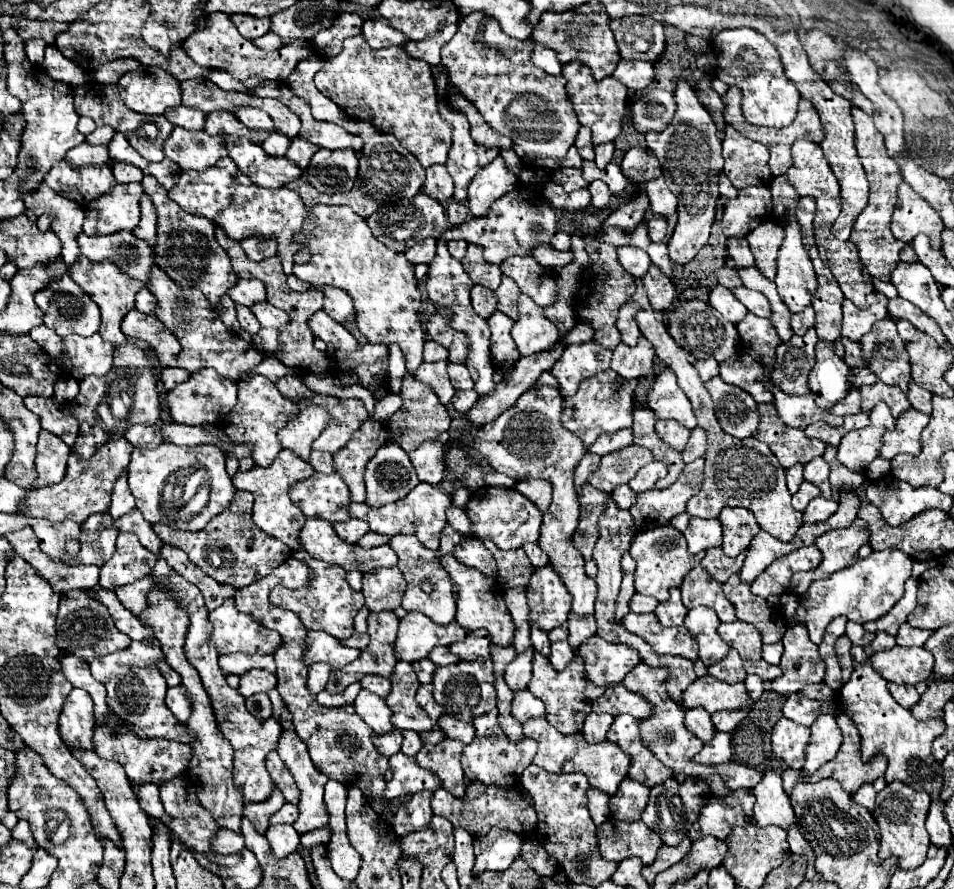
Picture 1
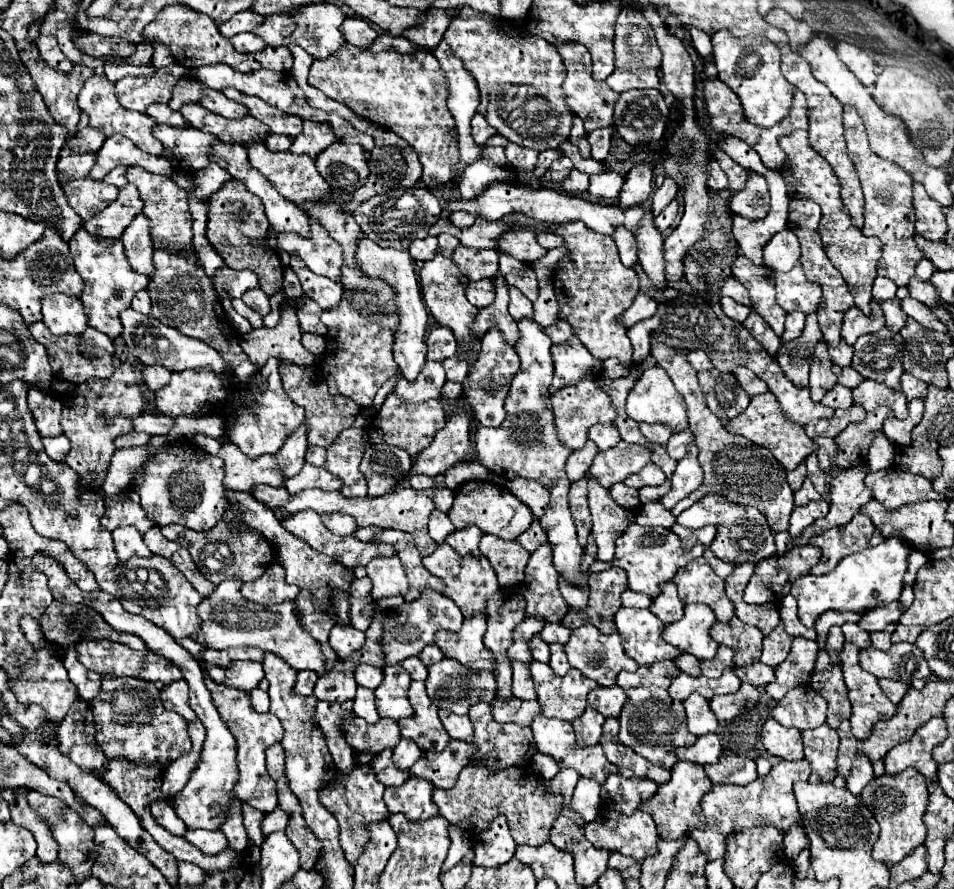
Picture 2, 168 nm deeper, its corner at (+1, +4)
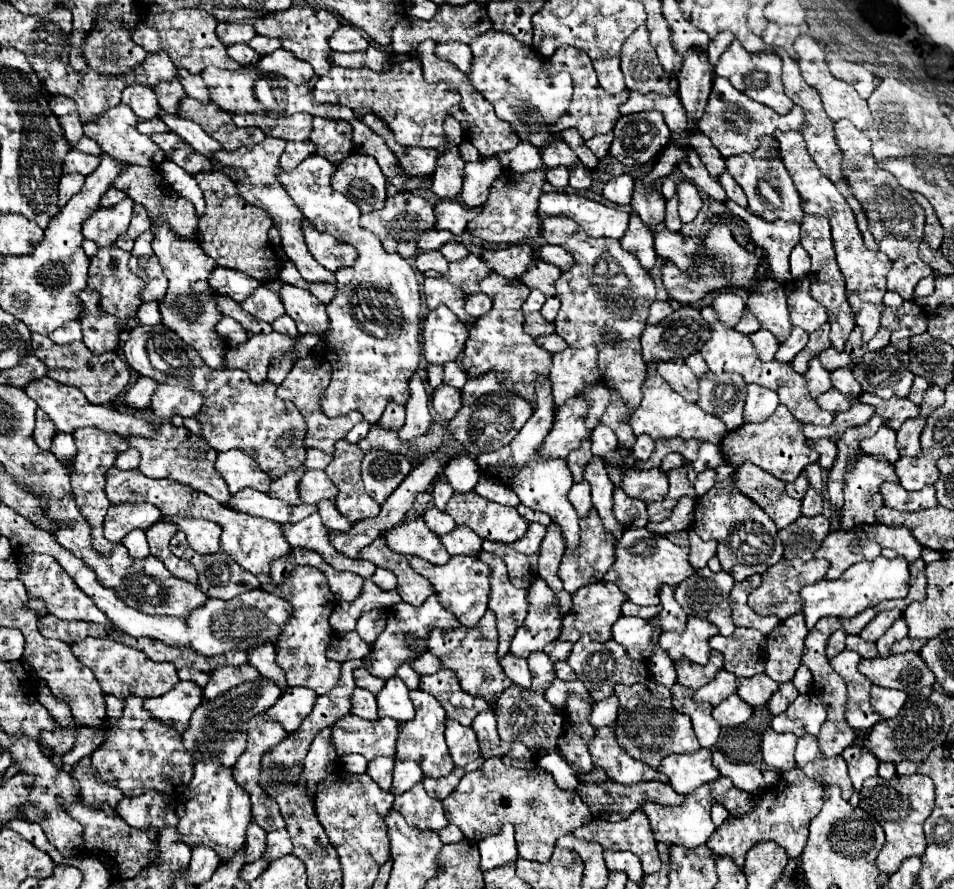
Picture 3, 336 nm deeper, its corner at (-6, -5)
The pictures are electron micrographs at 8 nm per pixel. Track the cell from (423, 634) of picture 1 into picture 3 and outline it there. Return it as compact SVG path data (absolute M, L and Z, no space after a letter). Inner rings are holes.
M432 594L422 606L410 606L406 602L402 604L396 604L388 610L388 624L386 624L386 630L378 636L378 640L372 644L372 656L374 656L374 662L372 666L368 666L368 670L378 676L378 678L392 678L396 674L396 670L404 664L404 662L412 662L416 660L420 654L426 652L426 644L428 644L428 636L430 636L430 630L432 628L458 628L460 626L460 620L444 610L438 602L438 596Z

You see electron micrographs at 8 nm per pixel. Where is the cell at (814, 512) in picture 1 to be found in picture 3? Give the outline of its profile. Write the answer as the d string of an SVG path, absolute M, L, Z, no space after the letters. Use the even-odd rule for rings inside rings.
M824 514L812 518L800 516L794 524L778 532L784 544L784 558L788 560L798 558L802 550L814 554L816 548L820 548L822 540L828 536L828 532L830 532L830 520Z

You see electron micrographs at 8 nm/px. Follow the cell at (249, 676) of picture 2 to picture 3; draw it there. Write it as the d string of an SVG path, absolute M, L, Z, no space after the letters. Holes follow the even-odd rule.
M248 664L248 668L218 668L210 674L210 682L204 688L204 696L214 700L224 692L240 686L242 682L254 682L260 678L260 672Z

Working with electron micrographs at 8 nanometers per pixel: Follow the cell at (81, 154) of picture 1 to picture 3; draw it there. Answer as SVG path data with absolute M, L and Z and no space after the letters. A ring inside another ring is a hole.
M64 174L62 180L60 180L60 188L58 188L58 194L60 194L60 206L64 206L74 194L78 194L84 186L84 176L82 174Z

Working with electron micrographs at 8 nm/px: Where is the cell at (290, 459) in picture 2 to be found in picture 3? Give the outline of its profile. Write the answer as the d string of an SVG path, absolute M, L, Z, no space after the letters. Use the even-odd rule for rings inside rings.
M302 464L302 466L298 466L298 468L286 472L282 478L274 480L274 482L272 482L272 492L270 492L270 496L276 496L276 498L280 498L280 500L288 500L288 502L292 502L292 504L298 504L298 502L300 502L300 498L298 498L298 482L300 482L300 478L304 476L304 472L306 472L306 468L304 468L304 464Z

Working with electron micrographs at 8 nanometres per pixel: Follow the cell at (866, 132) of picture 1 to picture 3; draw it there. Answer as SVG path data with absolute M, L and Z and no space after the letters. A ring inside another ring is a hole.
M838 120L836 122L836 142L838 148L842 150L842 170L852 186L852 194L858 198L862 204L866 218L868 218L868 228L878 242L880 252L884 252L892 260L892 270L888 274L888 290L898 292L904 300L914 298L914 288L916 284L932 274L932 268L924 264L918 258L918 244L922 242L924 234L924 208L914 200L912 192L900 186L900 182L886 170L882 170L872 152L870 152L870 138L856 130L856 126L848 120Z

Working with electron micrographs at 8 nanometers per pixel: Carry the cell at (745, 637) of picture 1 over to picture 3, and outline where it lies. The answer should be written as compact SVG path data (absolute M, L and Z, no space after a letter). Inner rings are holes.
M736 628L728 638L716 634L712 636L710 646L724 654L724 668L736 676L750 678L764 672L766 636L754 628Z

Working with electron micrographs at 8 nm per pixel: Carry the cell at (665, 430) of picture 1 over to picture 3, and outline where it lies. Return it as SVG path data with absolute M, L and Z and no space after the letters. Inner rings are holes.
M642 434L636 438L632 454L636 454L640 460L648 460L648 456L654 452L654 446L656 446L656 442L648 434Z

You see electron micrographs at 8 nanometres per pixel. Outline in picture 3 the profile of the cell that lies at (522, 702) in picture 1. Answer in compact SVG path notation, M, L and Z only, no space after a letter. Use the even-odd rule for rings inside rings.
M512 654L504 656L504 660L500 660L500 666L504 668L504 672L508 674L508 678L522 686L522 688L530 688L532 686L532 676L530 676L530 670L528 670L528 664L524 658L516 658Z

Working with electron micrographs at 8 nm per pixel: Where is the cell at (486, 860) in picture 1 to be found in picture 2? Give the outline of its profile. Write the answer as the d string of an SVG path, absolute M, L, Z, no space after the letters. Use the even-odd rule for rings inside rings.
M497 815L491 823L491 829L479 835L479 843L475 845L473 865L481 867L497 867L507 863L515 853L515 841L509 833L509 825L505 815Z

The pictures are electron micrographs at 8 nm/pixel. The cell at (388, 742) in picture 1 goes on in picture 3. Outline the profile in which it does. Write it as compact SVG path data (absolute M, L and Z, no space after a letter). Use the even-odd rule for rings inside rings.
M350 714L332 726L336 752L338 756L356 752L366 760L374 760L378 756L396 758L398 726L400 724L392 718L378 718L376 722L368 722Z

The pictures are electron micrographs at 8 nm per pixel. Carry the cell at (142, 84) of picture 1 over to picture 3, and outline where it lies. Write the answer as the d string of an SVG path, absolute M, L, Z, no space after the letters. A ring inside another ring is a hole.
M132 84L124 88L122 102L128 104L140 120L150 120L152 116L158 116L162 110L158 104L156 92L144 84Z

